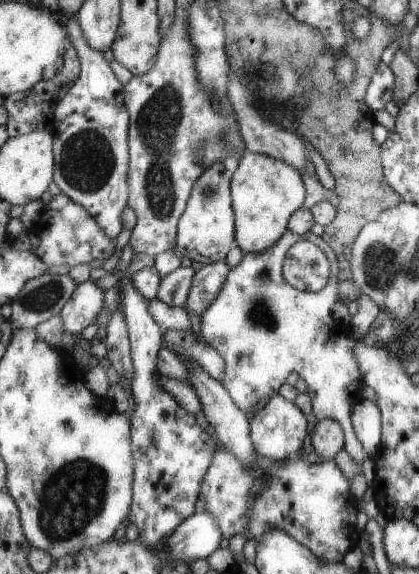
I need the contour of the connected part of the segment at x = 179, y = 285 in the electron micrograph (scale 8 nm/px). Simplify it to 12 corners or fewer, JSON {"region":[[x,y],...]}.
{"region":[[185,261],[162,277],[158,299],[180,308],[196,267]]}

